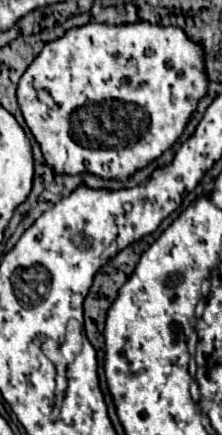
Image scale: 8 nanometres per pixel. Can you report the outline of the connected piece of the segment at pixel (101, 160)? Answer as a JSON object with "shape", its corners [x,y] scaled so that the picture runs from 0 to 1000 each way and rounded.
{"shape":[[[631,44],[631,53],[559,57],[387,53],[198,99],[171,131],[90,177],[72,228],[126,297],[180,329],[198,370],[243,398],[405,398],[459,411],[568,416],[802,324],[928,209],[919,108],[865,99],[811,62],[721,62]]]}

